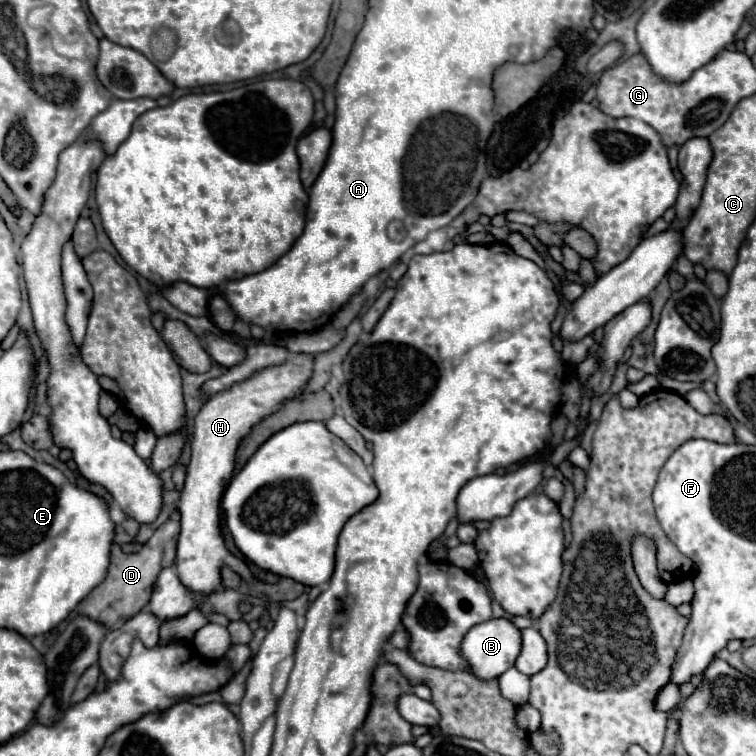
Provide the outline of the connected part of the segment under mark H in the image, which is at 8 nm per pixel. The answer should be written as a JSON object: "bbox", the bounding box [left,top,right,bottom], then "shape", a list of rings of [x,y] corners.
{"bbox":[176,353,312,595],"shape":[[[306,353],[296,355],[294,359],[262,369],[258,375],[250,377],[248,381],[234,383],[230,391],[222,395],[214,395],[208,403],[198,411],[194,419],[194,429],[190,435],[190,463],[186,485],[180,493],[178,511],[180,511],[180,537],[178,537],[178,551],[176,551],[176,573],[182,585],[194,595],[210,595],[212,591],[220,589],[220,567],[228,565],[234,573],[238,573],[244,581],[258,581],[248,565],[234,557],[226,547],[220,531],[220,499],[230,483],[234,471],[234,451],[242,439],[258,423],[276,411],[284,399],[300,393],[312,373],[312,359]]]}

